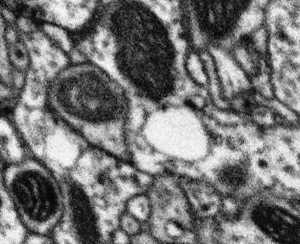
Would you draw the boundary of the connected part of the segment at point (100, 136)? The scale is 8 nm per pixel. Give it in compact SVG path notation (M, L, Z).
M85 62L72 64L59 72L49 89L49 107L59 117L83 135L93 147L109 152L111 155L128 162L131 155L125 143L124 90L117 86L107 73L97 65Z

